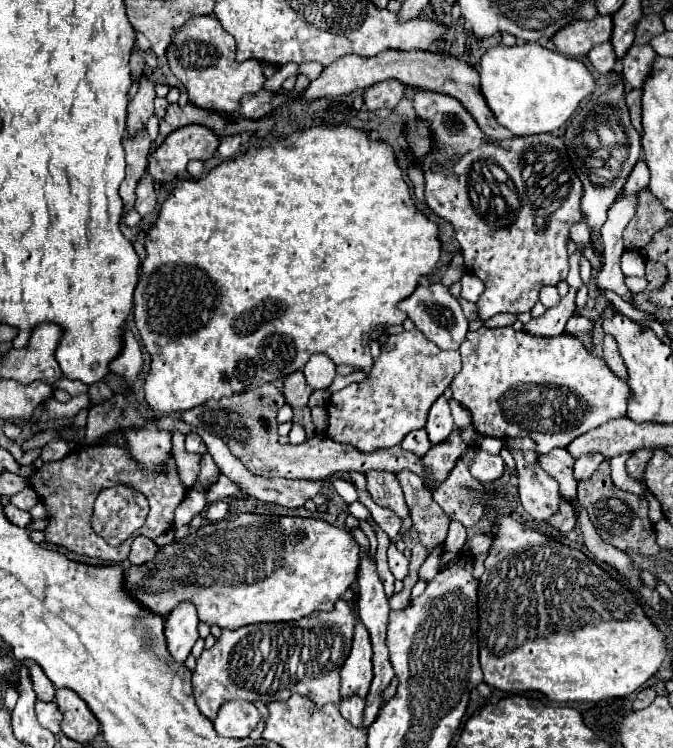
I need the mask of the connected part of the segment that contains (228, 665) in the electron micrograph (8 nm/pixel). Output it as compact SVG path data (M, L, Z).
M344 599L336 601L332 611L324 611L322 619L312 613L304 619L292 623L256 623L240 629L222 629L220 639L212 649L204 649L192 677L194 697L198 709L210 719L216 719L220 705L230 699L244 699L248 703L262 701L270 705L272 701L286 701L288 695L302 695L312 699L316 707L324 707L326 703L340 703L340 665L344 665L344 657L350 653L354 629L360 621L358 611L354 611Z

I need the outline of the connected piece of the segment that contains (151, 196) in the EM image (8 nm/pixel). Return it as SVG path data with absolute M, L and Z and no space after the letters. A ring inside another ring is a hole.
M146 175L138 187L136 187L136 211L146 217L148 213L152 213L156 207L156 193L154 193L154 181L150 175Z

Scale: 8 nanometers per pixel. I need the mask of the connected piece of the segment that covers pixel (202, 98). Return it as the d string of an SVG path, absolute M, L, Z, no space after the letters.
M214 15L194 17L176 33L172 45L168 47L168 65L188 89L188 97L194 105L222 113L238 111L240 99L244 95L258 93L266 81L260 61L236 61L236 39L224 31Z

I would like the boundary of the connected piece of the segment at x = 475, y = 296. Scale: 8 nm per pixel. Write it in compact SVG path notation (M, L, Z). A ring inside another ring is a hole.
M466 273L462 279L462 297L466 299L466 301L472 301L472 303L476 303L478 299L480 299L480 293L484 291L484 283L476 277L476 275L472 275L472 273Z

